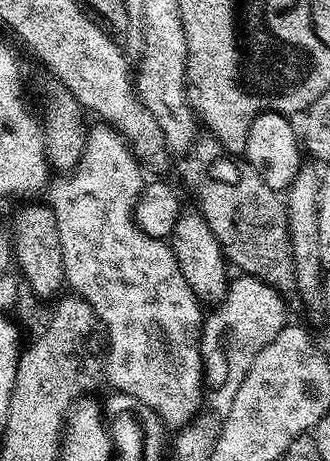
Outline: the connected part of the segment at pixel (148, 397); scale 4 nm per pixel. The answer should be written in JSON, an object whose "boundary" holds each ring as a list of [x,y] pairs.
{"boundary":[[[95,123],[87,132],[88,141],[79,163],[71,172],[57,176],[56,180],[54,178],[47,191],[47,201],[60,232],[65,285],[72,294],[86,300],[98,317],[105,334],[106,384],[144,404],[146,410],[159,416],[168,430],[178,431],[195,421],[198,409],[202,410],[205,405],[203,356],[199,350],[205,309],[199,298],[193,295],[189,283],[185,283],[185,275],[179,269],[170,244],[145,235],[145,231],[135,225],[135,201],[145,184],[144,170],[138,158],[113,127]]]}

